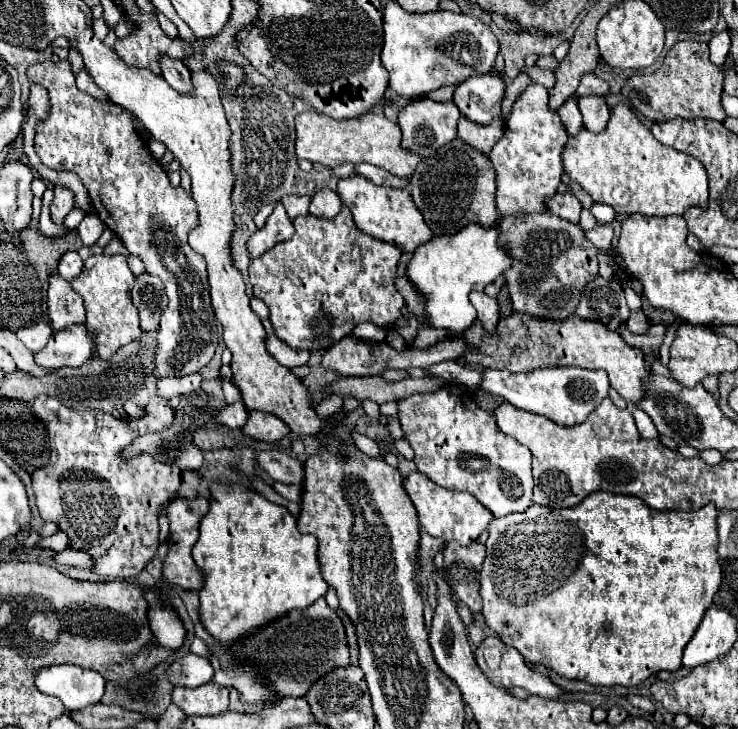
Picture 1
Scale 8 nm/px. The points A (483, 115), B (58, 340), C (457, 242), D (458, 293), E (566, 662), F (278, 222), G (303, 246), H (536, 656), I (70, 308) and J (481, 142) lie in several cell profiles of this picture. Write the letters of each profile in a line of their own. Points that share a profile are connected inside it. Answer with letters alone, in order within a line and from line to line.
A
B
C D
E H
F
G
I
J

